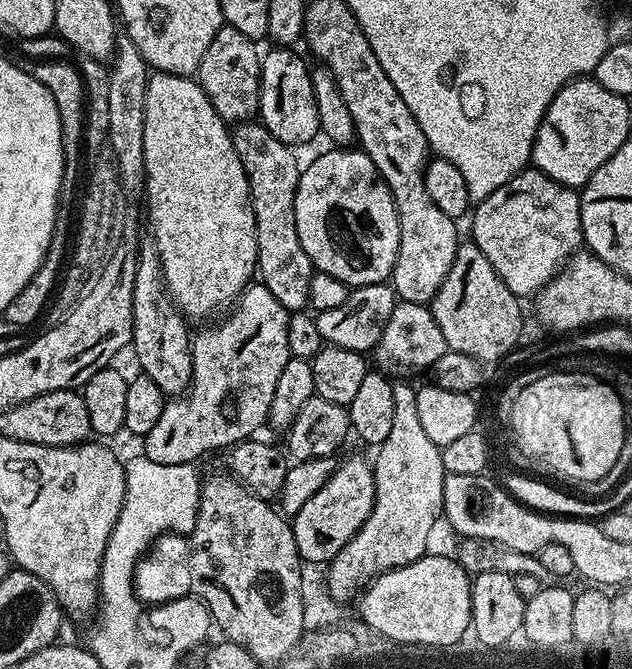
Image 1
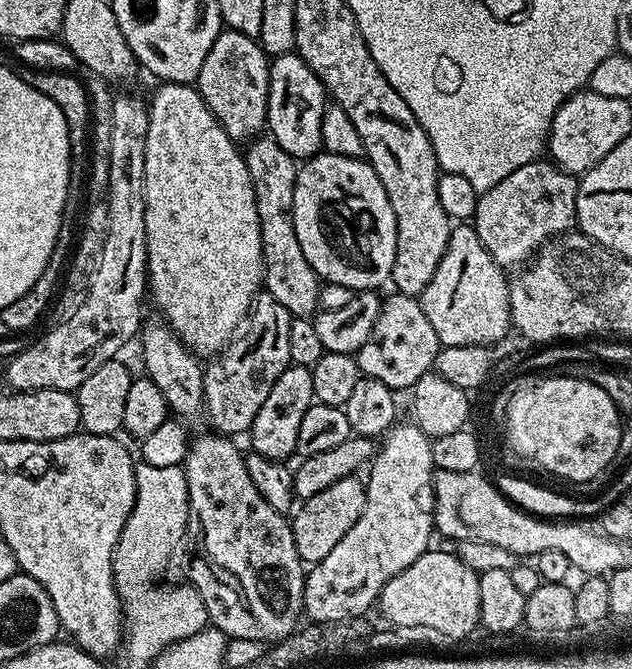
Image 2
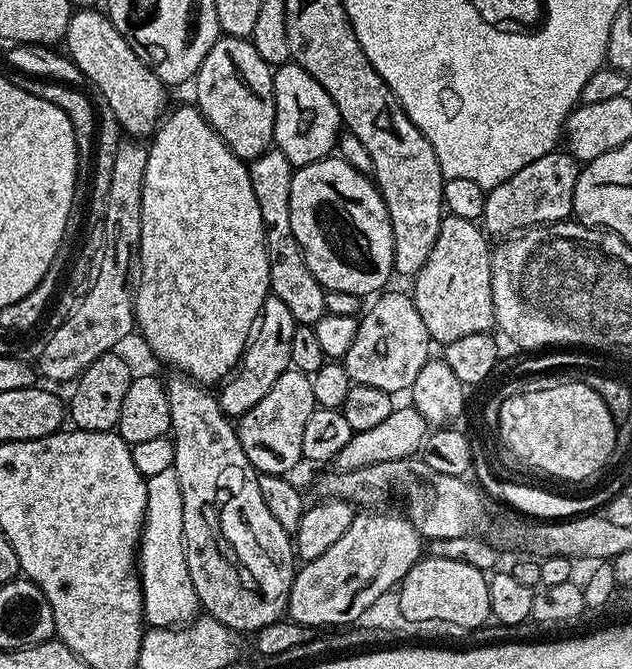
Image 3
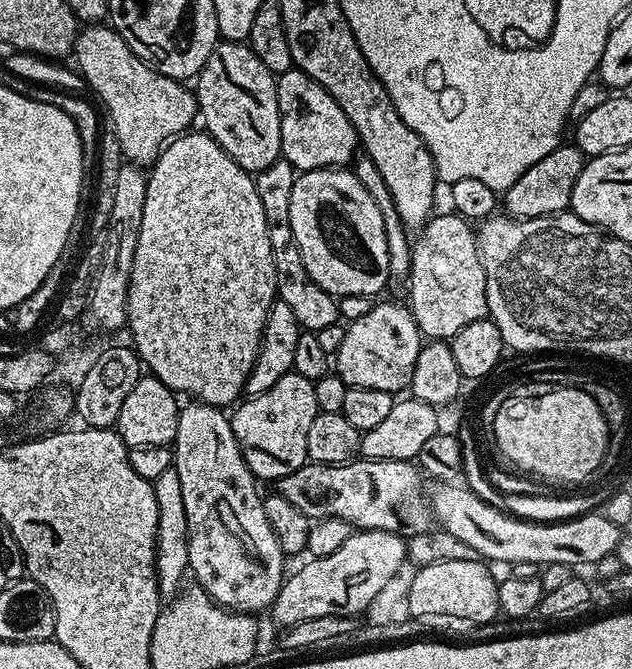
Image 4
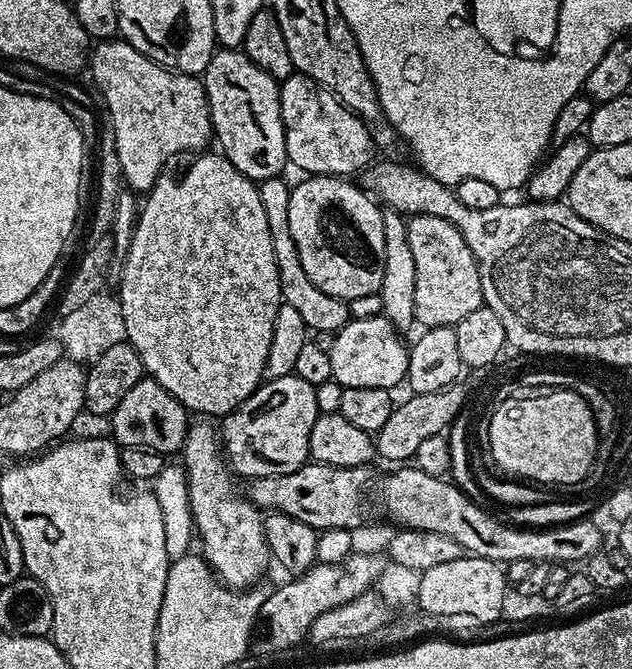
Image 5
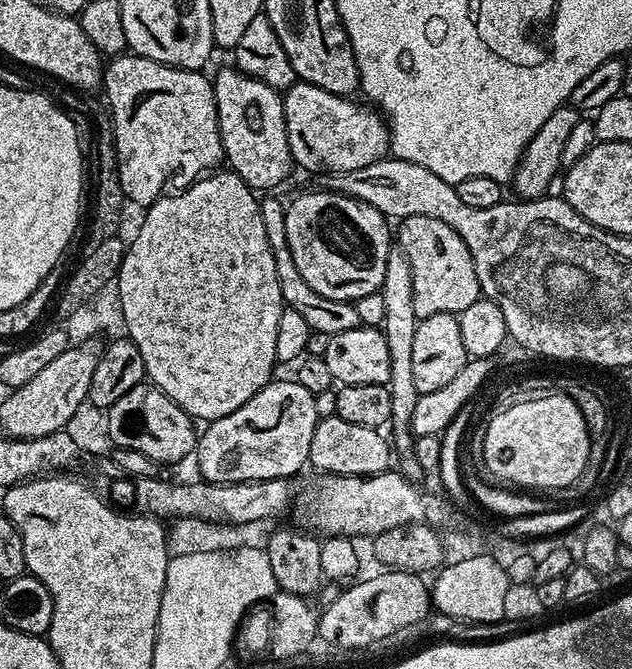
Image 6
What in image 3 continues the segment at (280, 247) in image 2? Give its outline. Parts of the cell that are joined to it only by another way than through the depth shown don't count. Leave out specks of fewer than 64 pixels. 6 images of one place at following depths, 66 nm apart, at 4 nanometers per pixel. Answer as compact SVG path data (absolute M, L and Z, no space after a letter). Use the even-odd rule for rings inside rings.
M277 150L263 152L261 156L248 164L250 186L254 186L254 198L258 198L258 210L262 210L264 241L268 247L270 262L271 295L282 298L282 303L294 314L297 325L315 326L328 311L326 289L314 278L306 258L300 253L298 238L294 238L294 229L290 227L290 182L294 167L284 153Z

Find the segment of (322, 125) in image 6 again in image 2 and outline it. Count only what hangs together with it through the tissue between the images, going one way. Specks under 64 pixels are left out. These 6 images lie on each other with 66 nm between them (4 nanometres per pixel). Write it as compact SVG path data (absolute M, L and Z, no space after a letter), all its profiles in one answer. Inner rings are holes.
M296 52L275 57L268 66L267 129L272 139L295 160L311 159L323 140L321 124L328 105L324 84Z

